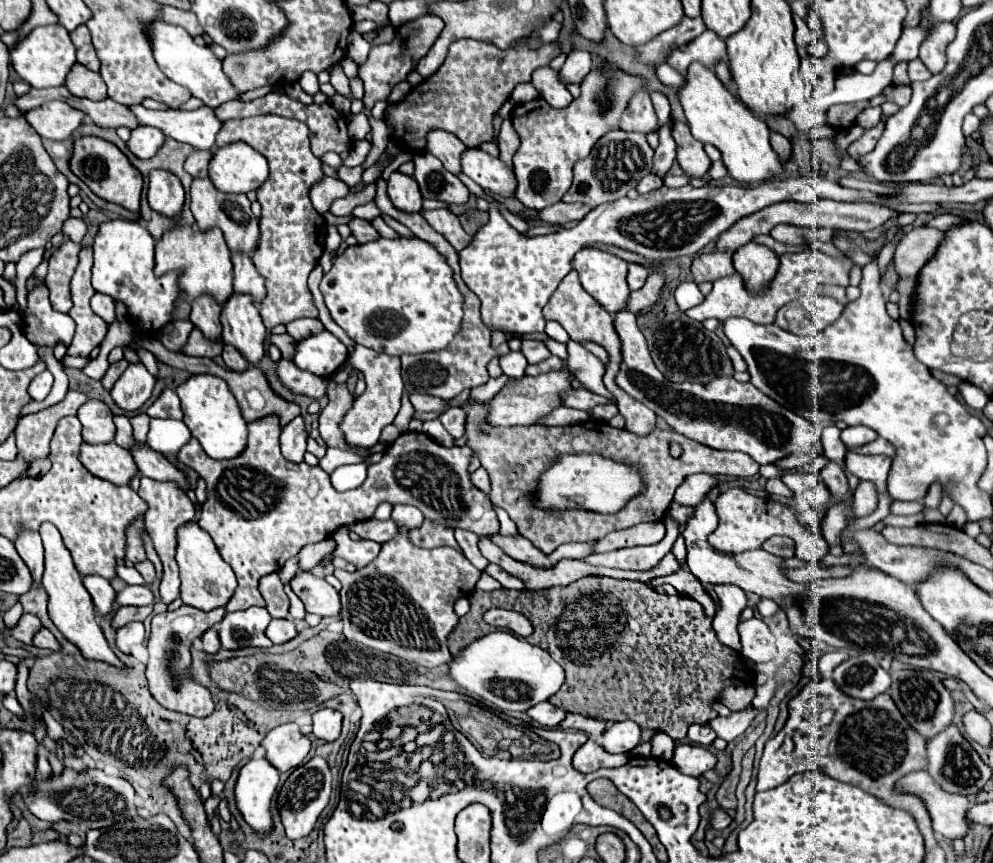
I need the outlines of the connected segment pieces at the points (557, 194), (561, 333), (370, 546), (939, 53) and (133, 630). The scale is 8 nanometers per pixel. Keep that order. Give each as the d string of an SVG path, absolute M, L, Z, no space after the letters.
M604 60L602 68L592 68L586 74L580 84L580 96L566 108L550 108L550 104L544 104L544 98L516 104L510 118L520 136L520 148L514 154L518 200L532 210L542 210L560 202L572 184L574 164L584 160L606 132L620 126L620 118L628 108L628 102L644 88L646 80L642 76L628 74L614 62Z
M548 322L544 332L546 332L550 338L558 340L558 342L568 342L568 340L570 340L570 336L566 336L566 330L564 330L558 322Z
M336 532L334 534L334 542L336 542L336 548L332 554L325 557L319 563L319 566L323 566L329 557L340 557L348 562L352 562L356 568L364 568L368 566L380 552L380 544L378 542L372 542L372 540L350 540L346 532Z
M946 22L946 24L932 24L928 28L926 40L922 42L920 48L920 60L926 64L926 68L932 74L938 74L944 64L946 64L946 46L948 42L952 42L956 36L956 26L954 22Z
M130 622L130 624L126 624L126 626L122 626L122 628L118 630L116 644L118 644L118 648L120 648L122 652L128 654L130 648L132 648L134 644L142 644L144 638L146 638L146 634L144 634L144 624L142 624L142 622Z

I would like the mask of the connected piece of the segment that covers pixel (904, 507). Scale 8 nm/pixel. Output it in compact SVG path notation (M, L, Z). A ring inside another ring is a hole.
M892 502L890 506L890 514L898 514L898 516L910 516L910 514L918 514L922 510L920 502Z

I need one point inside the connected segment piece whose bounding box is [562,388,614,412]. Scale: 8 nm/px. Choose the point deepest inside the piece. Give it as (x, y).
(583, 399)

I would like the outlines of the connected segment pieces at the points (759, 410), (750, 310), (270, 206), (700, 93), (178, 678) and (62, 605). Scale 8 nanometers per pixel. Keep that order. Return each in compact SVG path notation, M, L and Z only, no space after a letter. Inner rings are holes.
M632 312L614 314L614 328L622 342L622 364L618 374L618 386L632 398L646 404L656 416L664 418L668 426L700 444L716 450L740 450L750 454L758 464L776 462L796 448L806 448L820 440L820 430L806 418L778 406L772 398L762 394L754 384L738 382L734 378L716 378L712 382L696 384L682 382L674 384L662 376L654 366L646 340L636 326L636 316ZM740 392L740 402L738 402Z
M804 250L804 252L798 252L798 254L784 254L784 256L780 256L780 276L776 276L772 280L772 284L766 288L764 294L752 296L744 288L740 274L726 276L726 278L716 280L712 292L704 298L704 302L694 306L694 308L690 308L686 314L690 318L694 318L694 320L700 320L700 322L706 320L706 318L718 318L722 322L722 320L728 320L732 316L742 316L742 318L748 318L748 320L752 320L756 324L772 324L778 308L782 308L784 304L796 300L802 294L802 288L806 284L810 284L812 276L808 276L808 272L822 272L822 284L848 286L850 268L852 268L852 260L832 258L832 256L826 256L826 254L818 252L818 250Z
M252 116L226 120L216 136L216 146L224 146L224 142L244 140L252 148L256 148L262 156L266 156L270 164L270 176L256 190L258 202L262 206L260 216L260 242L252 256L256 270L266 280L266 300L260 304L260 314L266 328L274 328L276 324L288 324L296 318L316 318L318 310L312 302L312 294L306 286L310 270L318 264L318 258L324 250L326 222L322 214L318 214L308 198L310 186L320 180L322 162L314 158L310 152L308 126L282 118L282 116Z
M692 64L690 66L690 70L686 74L686 84L680 88L680 104L684 108L684 114L686 114L688 126L692 130L692 136L698 138L704 144L714 144L720 150L722 162L724 162L728 174L738 184L742 184L742 186L746 186L746 184L760 184L760 182L770 180L770 178L774 178L774 176L778 176L778 174L784 172L784 166L782 166L780 156L770 146L770 140L768 140L770 130L768 130L766 122L760 120L760 118L756 118L756 116L752 116L748 112L748 108L740 100L736 100L730 94L730 90L716 78L716 74L712 70L704 68L702 64Z
M182 604L174 612L164 612L164 614L158 614L152 618L152 632L148 638L150 660L148 660L148 668L146 668L146 678L148 678L148 688L150 688L152 696L162 706L190 714L190 716L198 716L198 718L208 716L214 710L210 692L188 678L190 646L198 636L202 636L208 628L212 628L216 622L220 622L224 618L224 614L226 614L224 608L202 612L198 608L190 608L190 606Z
M44 522L40 526L40 536L44 542L44 560L46 560L46 568L44 568L44 578L42 578L42 586L48 592L50 600L48 600L48 614L50 620L56 624L56 628L64 634L64 638L74 644L84 658L88 660L100 660L100 662L108 662L116 668L126 668L126 664L116 656L116 652L110 648L104 632L100 630L98 622L96 622L96 614L94 614L94 602L90 600L90 594L86 592L84 584L82 584L82 576L78 574L78 570L74 568L72 556L68 552L68 548L62 542L60 532L56 530L54 524Z

